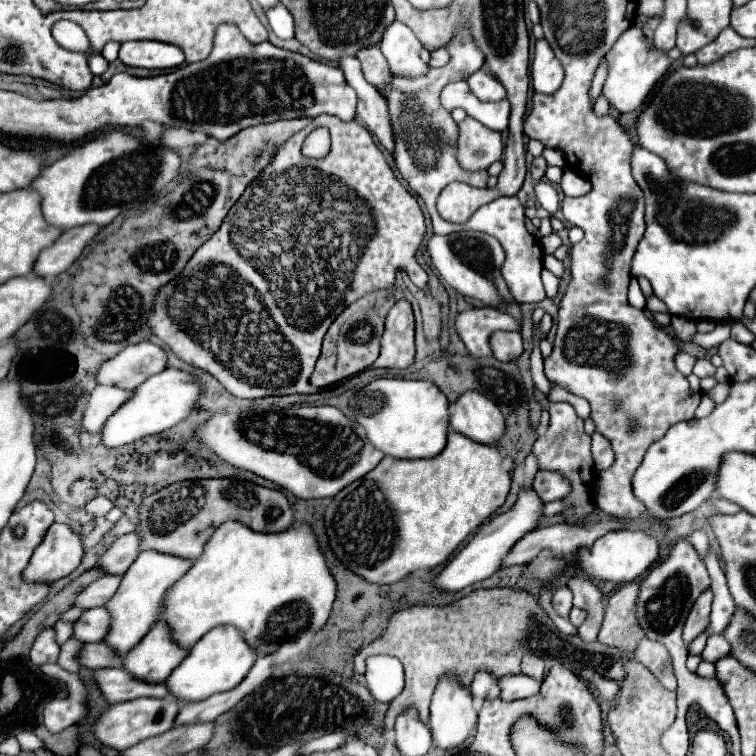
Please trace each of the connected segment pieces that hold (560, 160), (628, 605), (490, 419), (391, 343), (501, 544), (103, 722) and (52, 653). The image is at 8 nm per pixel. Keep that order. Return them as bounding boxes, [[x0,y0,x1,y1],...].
[[543,150,565,168],[599,582,645,652],[449,390,505,444],[373,308,415,368],[435,488,543,592],[95,698,179,750],[31,628,59,664]]

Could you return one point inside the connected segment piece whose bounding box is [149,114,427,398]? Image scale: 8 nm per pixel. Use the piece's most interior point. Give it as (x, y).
(309, 236)

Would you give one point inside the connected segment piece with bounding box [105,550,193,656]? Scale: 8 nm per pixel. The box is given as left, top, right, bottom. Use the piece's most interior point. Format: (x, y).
(137, 605)

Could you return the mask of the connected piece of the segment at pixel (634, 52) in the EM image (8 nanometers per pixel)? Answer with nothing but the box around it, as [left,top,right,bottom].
[603,26,671,112]

